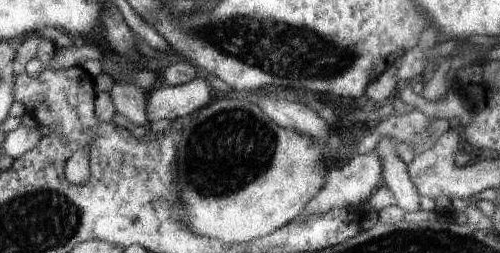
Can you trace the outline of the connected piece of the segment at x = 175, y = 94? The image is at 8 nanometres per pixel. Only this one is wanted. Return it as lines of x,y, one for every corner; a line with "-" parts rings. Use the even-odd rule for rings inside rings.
202,75
181,85
165,85
147,92
146,118
148,125
160,120
173,120
188,116
212,98
214,90

